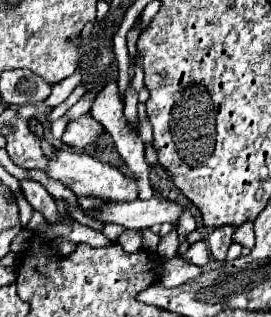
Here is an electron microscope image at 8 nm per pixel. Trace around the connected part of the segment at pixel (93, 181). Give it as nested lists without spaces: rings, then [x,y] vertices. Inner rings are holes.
[[[53,150],[51,156],[47,158],[47,168],[45,174],[51,180],[57,180],[65,184],[69,190],[73,190],[77,196],[93,196],[93,198],[107,198],[113,202],[127,202],[137,198],[137,186],[135,180],[123,176],[117,168],[103,164],[89,154],[79,154],[79,152],[69,152],[69,150]]]

